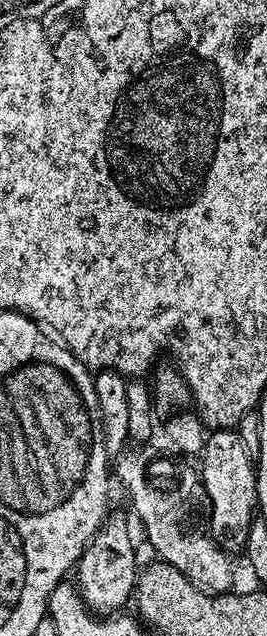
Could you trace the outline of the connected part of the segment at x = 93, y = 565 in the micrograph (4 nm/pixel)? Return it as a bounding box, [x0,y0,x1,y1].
[75,515,139,615]

